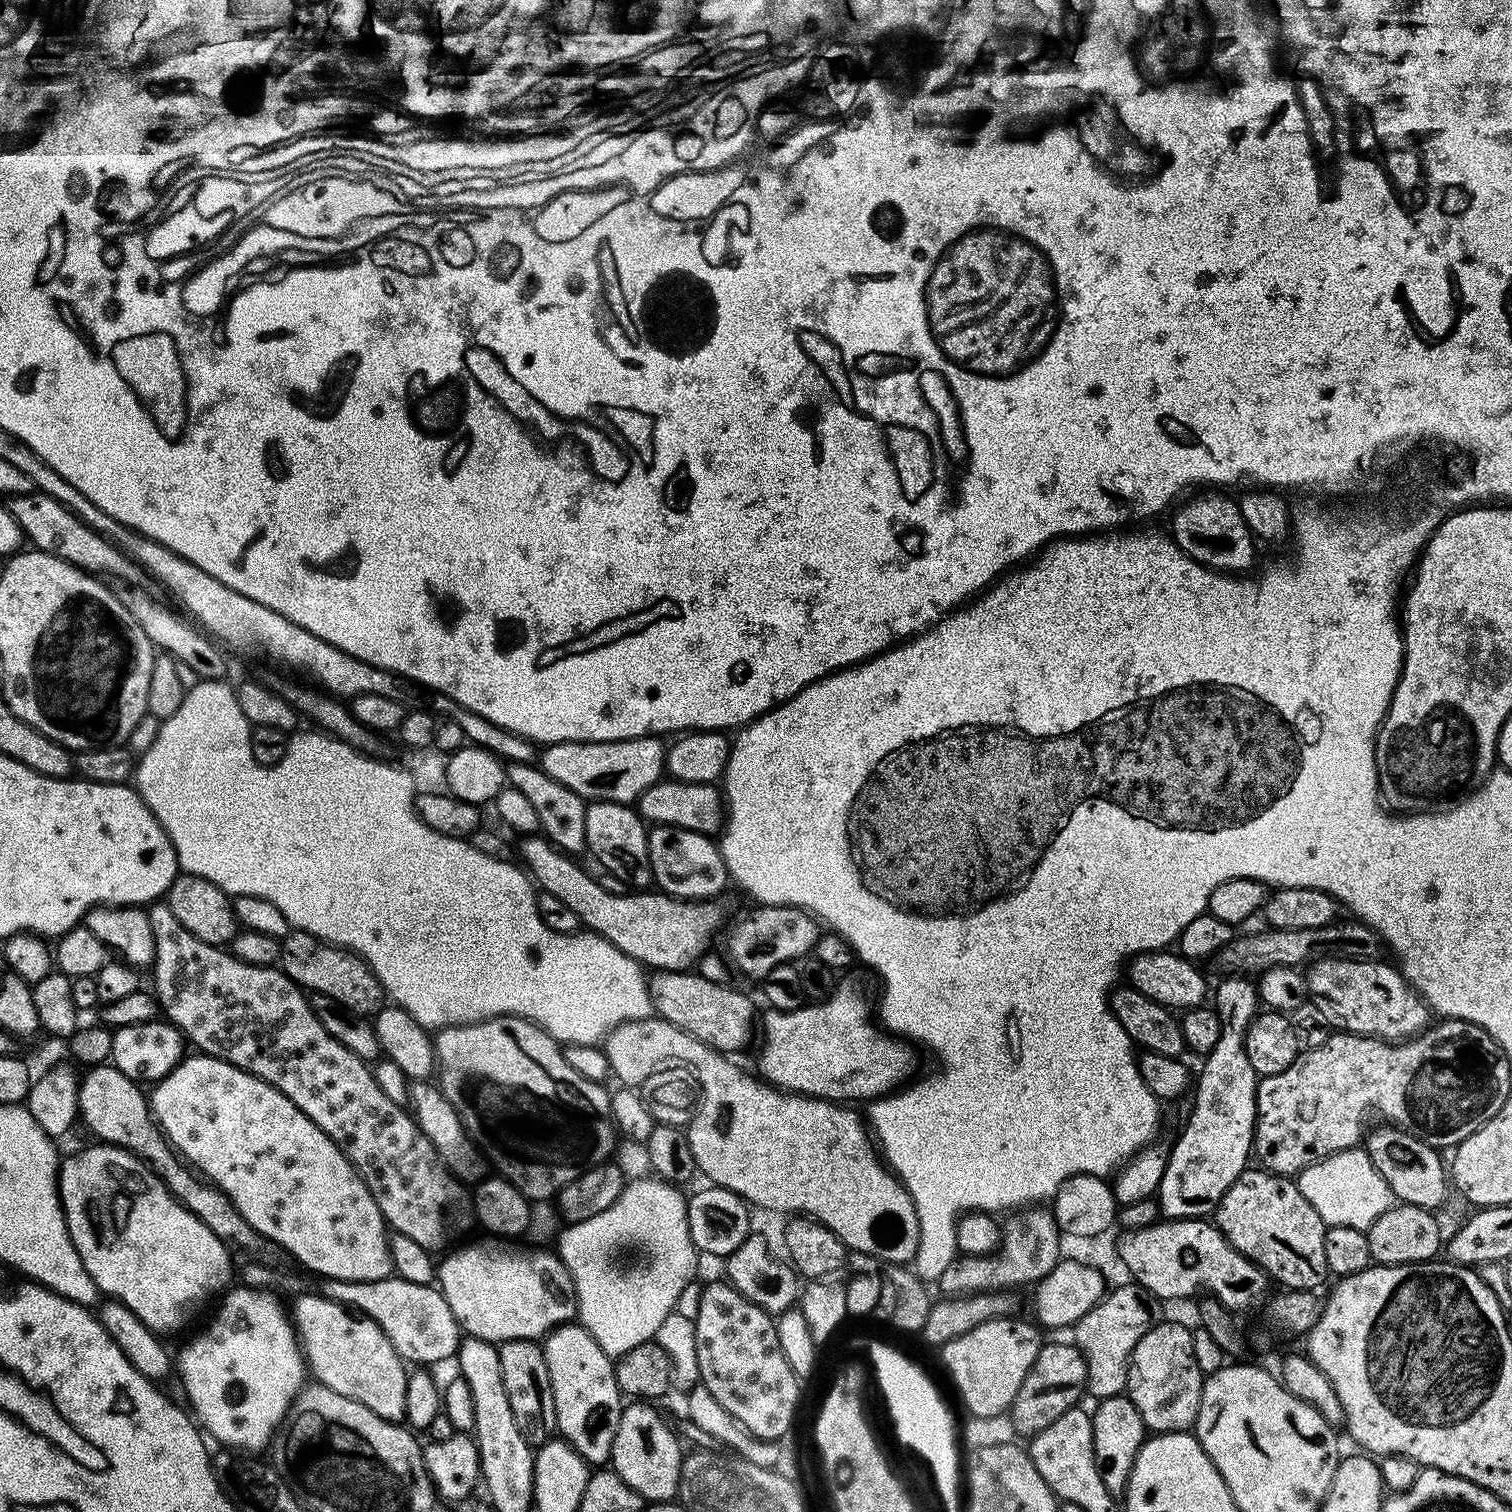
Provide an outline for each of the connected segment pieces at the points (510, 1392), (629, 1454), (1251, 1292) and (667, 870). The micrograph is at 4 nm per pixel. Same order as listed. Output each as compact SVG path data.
M505 1340L499 1345L502 1362L502 1382L506 1386L506 1398L510 1398L510 1411L522 1438L533 1446L539 1446L557 1435L554 1390L550 1382L550 1370L546 1366L544 1349L535 1340Z
M632 1402L623 1409L618 1422L618 1434L614 1434L614 1446L612 1447L611 1467L640 1496L648 1502L668 1502L679 1493L680 1490L680 1436L655 1412L653 1405L648 1402Z
M1204 1218L1165 1219L1149 1228L1125 1231L1119 1237L1116 1253L1133 1281L1161 1302L1188 1300L1208 1293L1219 1298L1231 1313L1240 1314L1254 1307L1256 1300L1263 1301L1264 1291L1270 1285L1268 1273L1253 1260L1247 1260L1215 1223Z
M655 825L648 833L648 853L653 881L665 895L676 899L715 899L729 885L728 868L721 858L719 845L709 836Z

